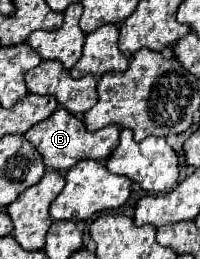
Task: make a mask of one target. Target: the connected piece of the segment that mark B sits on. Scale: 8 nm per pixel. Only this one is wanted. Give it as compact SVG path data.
M58 109L58 111L54 111L54 115L50 115L50 119L30 127L30 131L24 137L36 147L38 153L42 153L46 167L52 167L56 171L64 171L64 169L74 167L82 159L94 159L94 161L108 159L110 153L118 145L120 127L118 125L108 125L104 129L98 129L98 131L90 133L90 131L86 131L84 123L78 117L74 117L72 113L68 113L64 109Z

